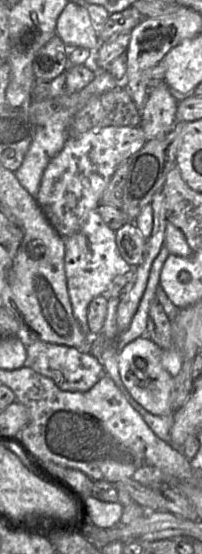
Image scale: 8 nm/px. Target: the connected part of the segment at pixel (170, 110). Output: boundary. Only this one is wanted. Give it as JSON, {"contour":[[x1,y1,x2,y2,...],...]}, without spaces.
{"contour":[[165,81,150,89,139,125,147,141,162,138,173,128,178,103]]}

